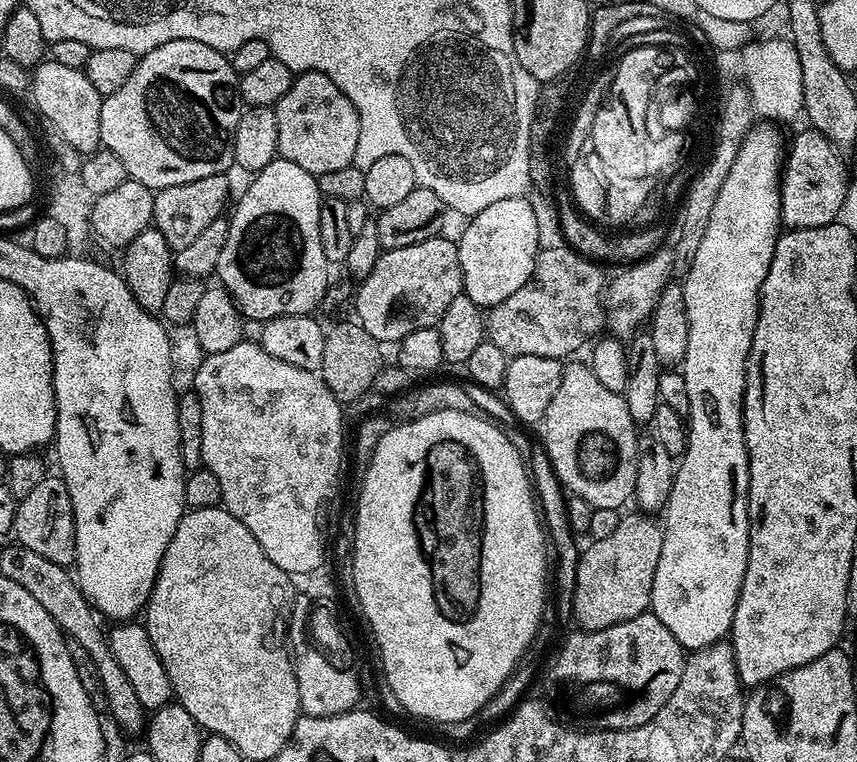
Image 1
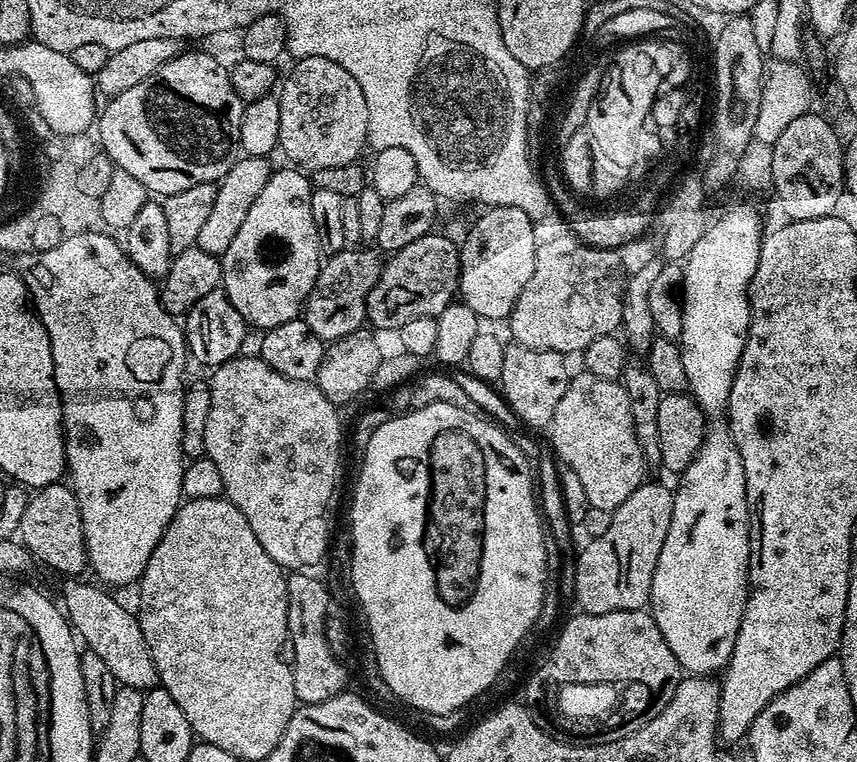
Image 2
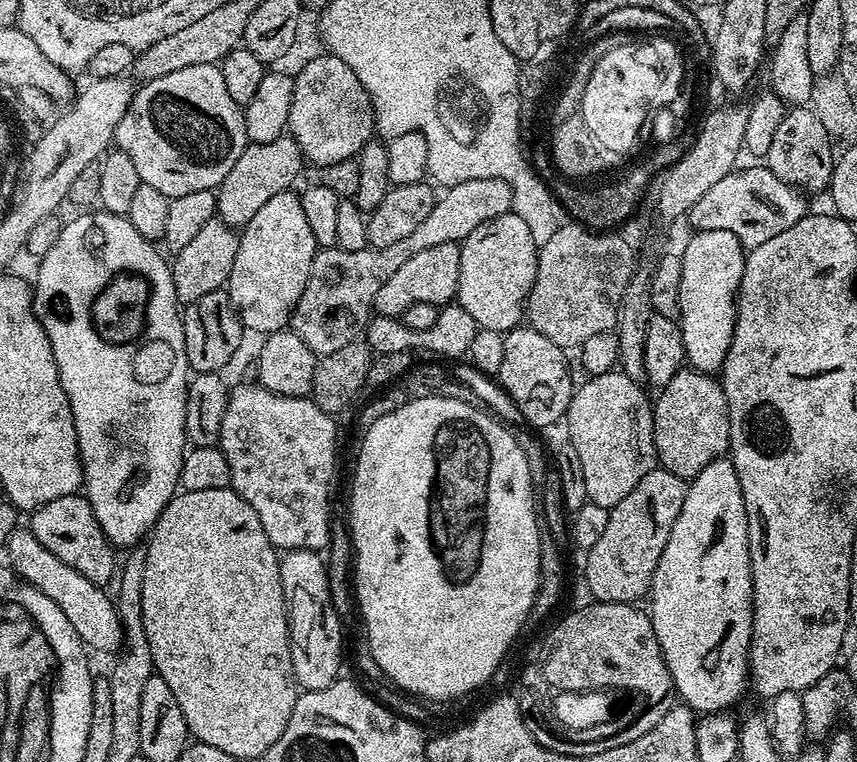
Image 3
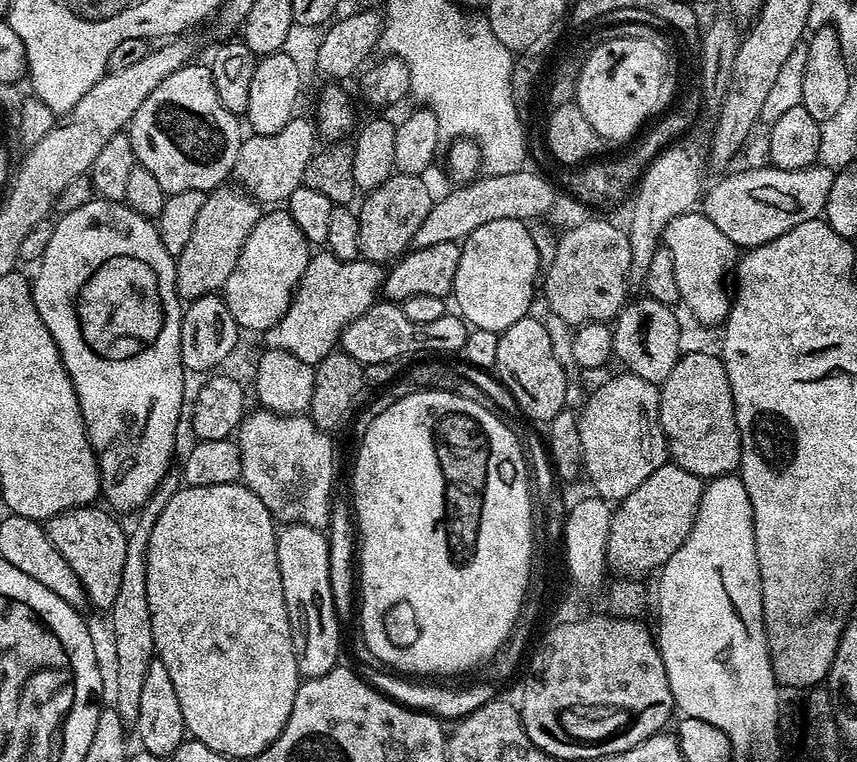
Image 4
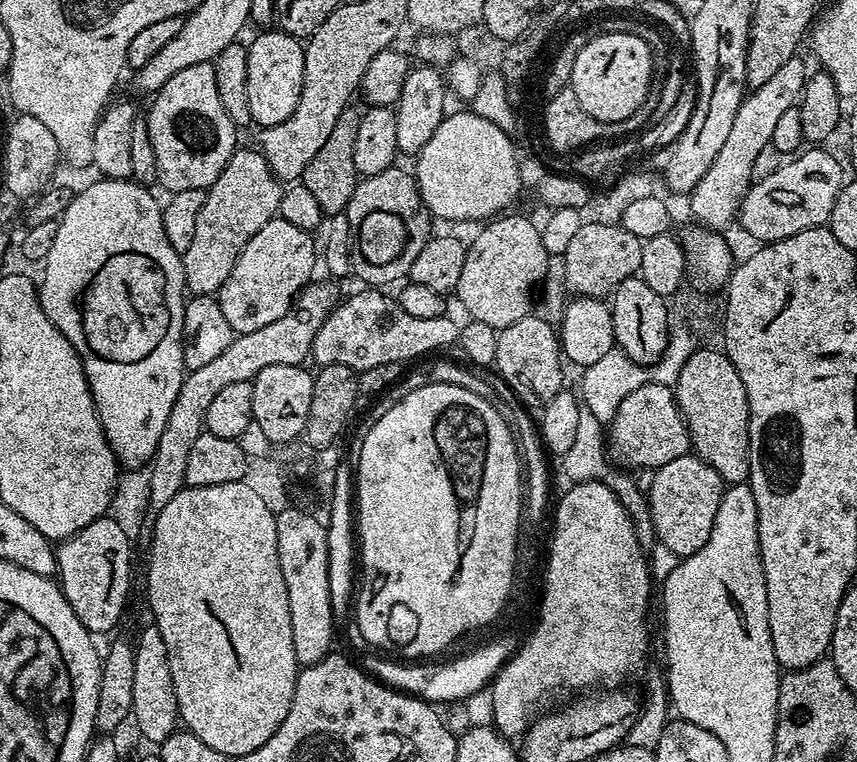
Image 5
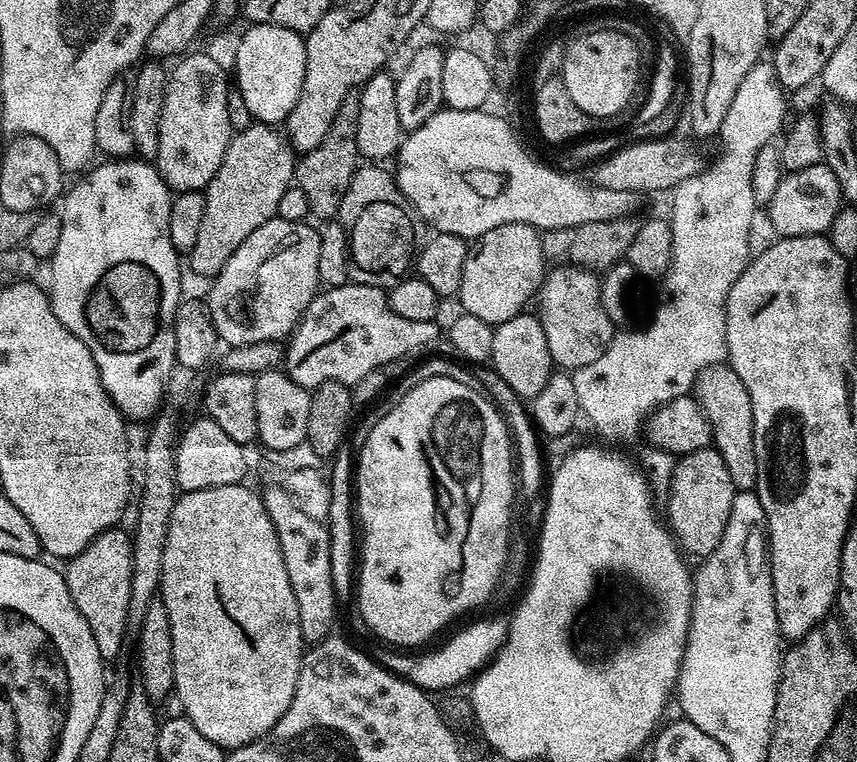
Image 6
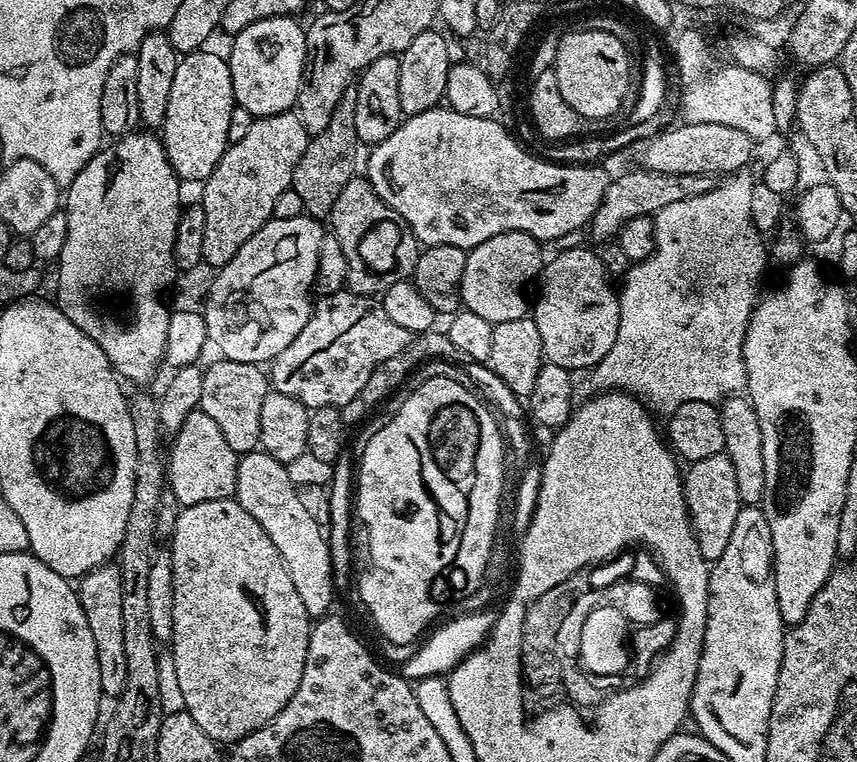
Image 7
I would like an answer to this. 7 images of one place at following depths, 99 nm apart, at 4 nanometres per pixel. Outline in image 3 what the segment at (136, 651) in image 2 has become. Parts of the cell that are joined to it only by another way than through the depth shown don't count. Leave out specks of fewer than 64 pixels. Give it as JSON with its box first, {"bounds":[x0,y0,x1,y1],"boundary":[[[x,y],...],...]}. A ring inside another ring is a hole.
{"bounds":[6,527,124,654],"boundary":[[[17,527],[16,532],[10,534],[6,551],[9,560],[7,563],[12,571],[27,584],[33,584],[42,594],[46,594],[46,598],[50,598],[50,602],[54,602],[54,606],[58,606],[62,614],[66,614],[70,626],[78,630],[78,638],[82,638],[82,642],[93,653],[116,654],[121,651],[124,631],[116,613],[113,597],[109,593],[107,596],[101,585],[90,582],[90,578],[82,578],[82,574],[78,574],[74,566],[66,566],[62,558],[50,554],[50,550],[46,550],[46,546],[42,546],[42,542],[38,542],[38,538],[34,538],[34,534],[27,527]]]}

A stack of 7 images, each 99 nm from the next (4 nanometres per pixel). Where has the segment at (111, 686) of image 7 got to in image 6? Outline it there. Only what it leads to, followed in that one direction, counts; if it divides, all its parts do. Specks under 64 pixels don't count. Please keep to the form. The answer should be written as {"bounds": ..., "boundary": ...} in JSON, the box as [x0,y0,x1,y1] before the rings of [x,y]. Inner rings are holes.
{"bounds":[66,527,132,662],"boundary":[[[123,527],[108,528],[93,538],[77,556],[67,561],[66,579],[74,606],[86,618],[100,659],[111,662],[124,646],[124,632],[129,631],[130,578],[132,577],[132,538]]]}

